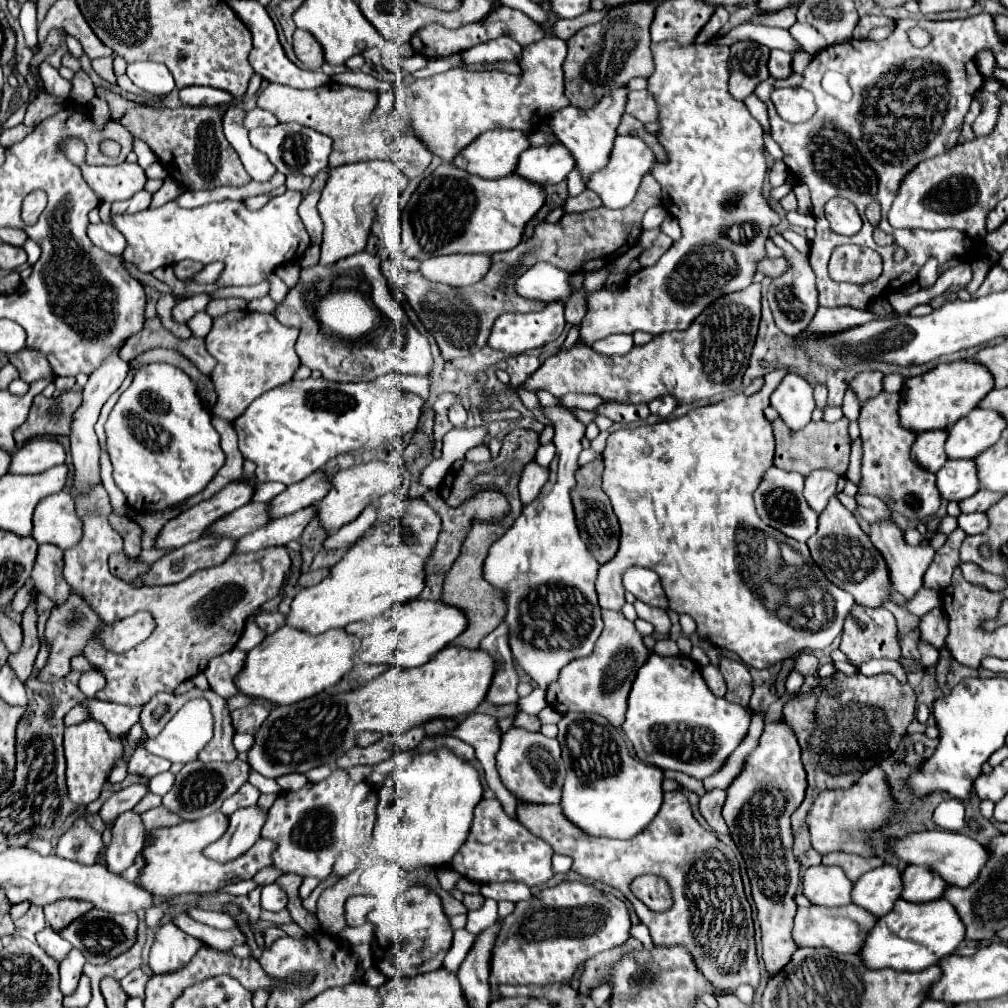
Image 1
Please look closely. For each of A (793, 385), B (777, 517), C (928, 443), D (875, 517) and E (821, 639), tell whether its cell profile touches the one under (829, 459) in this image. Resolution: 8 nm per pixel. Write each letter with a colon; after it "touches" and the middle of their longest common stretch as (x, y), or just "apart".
A: touches (789, 427)
B: touches (789, 470)
C: apart
D: apart
E: touches (774, 442)

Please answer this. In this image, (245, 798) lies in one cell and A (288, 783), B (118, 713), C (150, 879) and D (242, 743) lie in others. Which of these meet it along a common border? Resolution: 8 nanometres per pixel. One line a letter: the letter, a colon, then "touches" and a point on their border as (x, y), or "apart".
A: apart
B: apart
C: touches (223, 813)
D: apart

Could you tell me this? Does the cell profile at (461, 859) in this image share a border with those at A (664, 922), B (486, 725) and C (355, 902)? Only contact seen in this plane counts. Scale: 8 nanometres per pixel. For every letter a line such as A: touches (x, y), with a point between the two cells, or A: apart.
A: touches (535, 835)
B: touches (503, 810)
C: apart

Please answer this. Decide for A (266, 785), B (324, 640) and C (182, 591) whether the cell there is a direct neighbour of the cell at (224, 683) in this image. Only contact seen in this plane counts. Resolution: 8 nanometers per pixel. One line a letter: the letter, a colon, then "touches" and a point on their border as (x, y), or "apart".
A: apart
B: touches (238, 675)
C: touches (217, 655)

